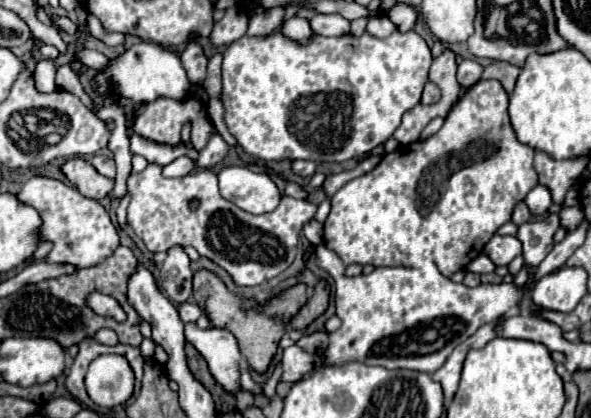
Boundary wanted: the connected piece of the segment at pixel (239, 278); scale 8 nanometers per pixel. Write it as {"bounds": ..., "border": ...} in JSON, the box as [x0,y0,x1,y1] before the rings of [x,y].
{"bounds":[127,164,317,286],"border":[[[149,164],[143,172],[137,172],[137,174],[133,172],[127,178],[127,190],[131,196],[131,202],[127,208],[127,224],[143,240],[149,252],[165,252],[173,244],[193,246],[201,256],[221,266],[233,278],[237,286],[259,286],[291,266],[297,254],[299,232],[307,222],[313,220],[317,212],[315,204],[283,196],[279,206],[273,212],[255,216],[233,206],[231,202],[225,202],[225,198],[221,198],[219,188],[217,188],[217,176],[211,170],[195,170],[181,178],[165,178],[161,170],[163,166]]]}

